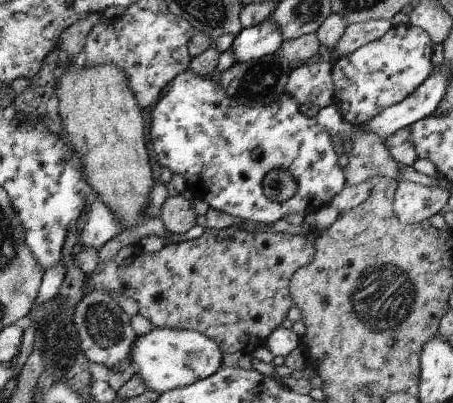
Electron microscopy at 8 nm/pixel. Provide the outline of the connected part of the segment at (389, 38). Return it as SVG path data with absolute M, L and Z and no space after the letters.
M390 27L381 39L332 61L333 104L347 123L364 125L383 110L409 97L433 74L432 53L436 43L420 27Z

